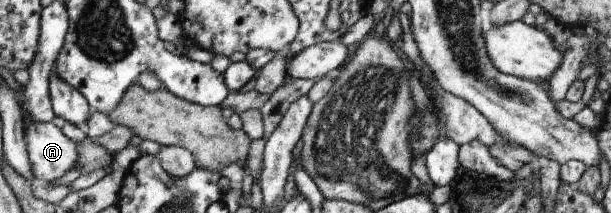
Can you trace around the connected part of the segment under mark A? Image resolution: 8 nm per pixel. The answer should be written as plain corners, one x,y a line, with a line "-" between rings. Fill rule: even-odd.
57,124
26,125
25,134
33,173
39,182
60,180
79,164
79,146

